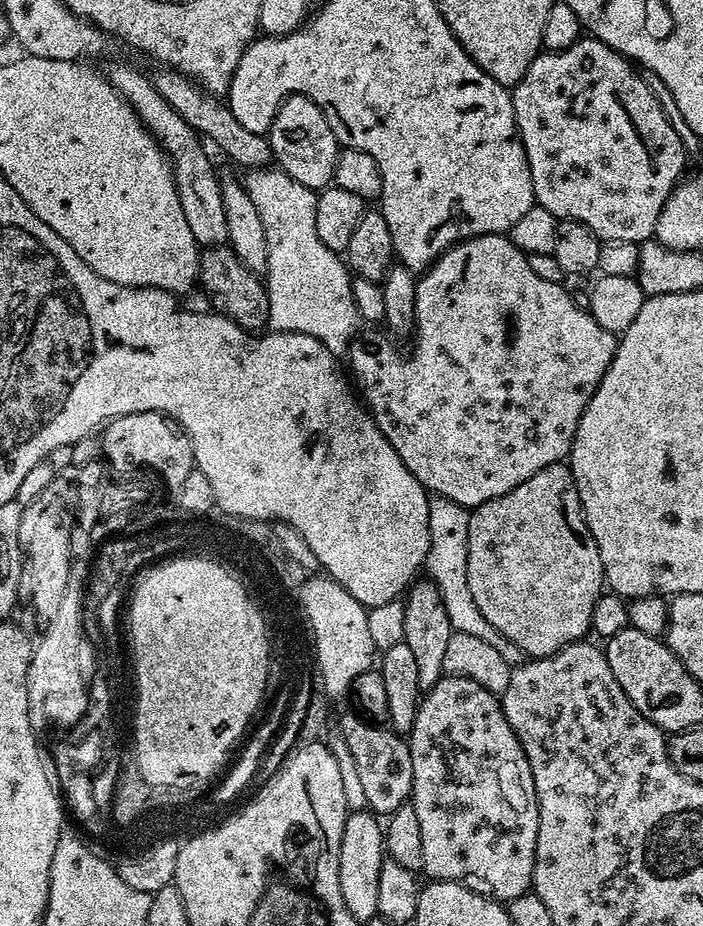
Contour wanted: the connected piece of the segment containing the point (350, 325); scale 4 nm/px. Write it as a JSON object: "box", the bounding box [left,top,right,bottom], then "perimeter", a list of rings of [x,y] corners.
{"box":[242,166,362,349],"perimeter":[[[276,166],[254,168],[245,176],[248,177],[243,177],[242,183],[250,194],[250,202],[258,206],[258,218],[262,218],[262,227],[266,230],[268,243],[266,287],[271,331],[310,334],[330,349],[347,349],[350,341],[357,335],[356,327],[361,327],[362,321],[358,314],[358,306],[354,304],[353,277],[350,275],[347,263],[337,252],[327,248],[322,238],[318,238],[318,226],[314,226],[317,193],[302,186],[302,182],[290,178],[290,174],[286,174]]]}

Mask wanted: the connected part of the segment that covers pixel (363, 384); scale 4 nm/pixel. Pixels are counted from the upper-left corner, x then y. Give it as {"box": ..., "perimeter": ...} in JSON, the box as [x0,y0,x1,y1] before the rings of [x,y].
{"box":[346,235,618,510],"perimeter":[[[507,235],[472,236],[444,251],[417,279],[414,329],[416,341],[412,344],[412,353],[409,354],[408,360],[404,360],[403,354],[394,345],[388,344],[389,337],[383,331],[380,333],[376,332],[380,330],[368,330],[372,332],[366,333],[365,336],[357,335],[351,341],[346,355],[352,363],[351,375],[363,403],[372,413],[372,420],[378,430],[382,430],[386,442],[390,442],[398,458],[402,458],[406,470],[410,470],[410,474],[414,474],[414,478],[418,478],[420,485],[429,493],[445,496],[446,499],[471,510],[514,490],[514,486],[526,482],[526,478],[538,474],[538,470],[561,463],[571,453],[582,410],[586,410],[594,390],[598,390],[598,382],[602,382],[614,358],[618,336],[615,331],[612,333],[608,326],[596,322],[583,303],[576,304],[575,298],[566,289],[564,284],[546,282],[546,278],[534,274],[534,270],[530,270],[528,256],[521,252],[519,246],[512,243]]]}

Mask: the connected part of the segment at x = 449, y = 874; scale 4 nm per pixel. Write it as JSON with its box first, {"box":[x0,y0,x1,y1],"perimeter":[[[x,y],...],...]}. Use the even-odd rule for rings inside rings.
{"box":[407,676,538,902],"perimeter":[[[441,676],[439,682],[423,693],[420,705],[414,718],[414,726],[407,737],[408,749],[414,762],[414,782],[410,802],[418,813],[418,826],[422,830],[422,869],[423,875],[433,880],[459,880],[475,887],[477,892],[485,893],[494,900],[507,902],[526,894],[532,886],[532,871],[536,865],[536,839],[538,838],[538,798],[534,790],[534,774],[530,770],[530,762],[520,745],[520,739],[510,730],[510,722],[506,722],[504,711],[500,705],[500,696],[486,690],[486,686],[478,686],[470,678],[461,676]]]}

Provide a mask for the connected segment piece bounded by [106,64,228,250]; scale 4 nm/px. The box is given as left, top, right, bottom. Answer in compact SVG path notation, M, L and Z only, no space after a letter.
M112 64L106 69L106 75L116 93L136 111L136 117L140 119L145 130L156 139L164 155L170 158L172 177L178 190L178 202L182 202L182 214L186 214L190 234L194 234L197 245L204 250L227 245L226 210L222 207L220 190L221 177L216 176L212 169L212 160L203 148L205 145L201 137L184 121L182 114L178 114L178 110L174 110L174 106L170 106L170 102L162 98L162 94L158 94L151 79L147 75L144 77L132 65Z

